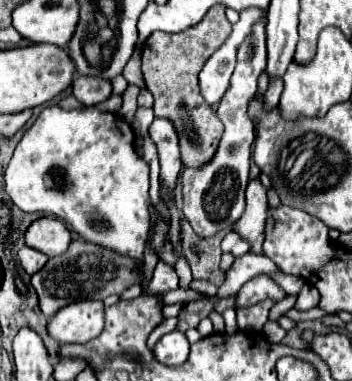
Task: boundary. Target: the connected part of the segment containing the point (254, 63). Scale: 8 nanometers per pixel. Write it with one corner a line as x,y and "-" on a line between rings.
266,20
256,22
248,38
238,46
238,60
230,80
230,88
218,104
218,118
224,124
222,140
216,154
200,168
186,168
182,172
184,186
184,216
200,236
212,236
222,228
228,228
244,214
244,190
250,172
250,154
254,142
254,124
248,120
248,102
256,94
260,74
266,70

